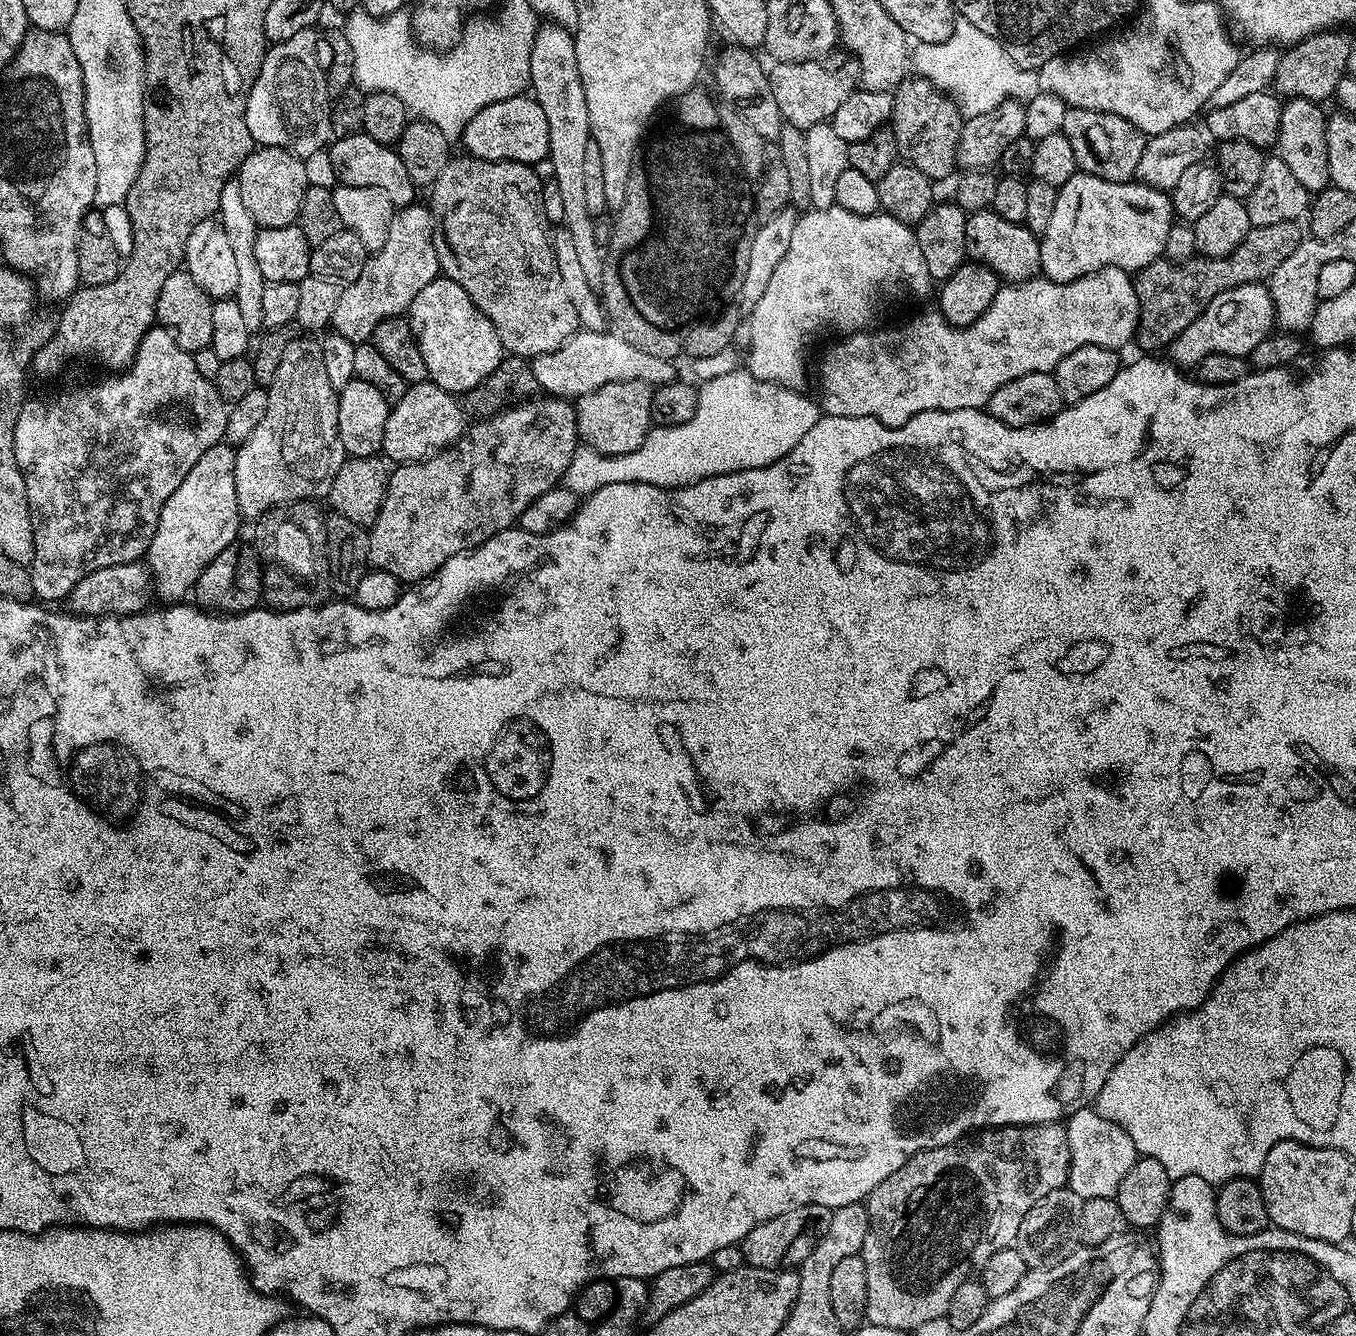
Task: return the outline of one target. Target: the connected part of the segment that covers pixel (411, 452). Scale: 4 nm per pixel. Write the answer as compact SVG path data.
M429 379L423 380L421 384L409 384L406 394L402 394L397 404L388 409L386 430L382 434L383 455L396 464L427 460L443 448L449 448L464 435L464 420L466 413L461 401L453 393L442 390Z

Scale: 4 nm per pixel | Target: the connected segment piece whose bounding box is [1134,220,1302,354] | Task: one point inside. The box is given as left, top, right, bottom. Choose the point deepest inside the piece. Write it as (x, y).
(1170, 295)

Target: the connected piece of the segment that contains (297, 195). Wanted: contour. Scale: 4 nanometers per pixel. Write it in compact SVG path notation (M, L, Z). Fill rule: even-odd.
M253 147L251 154L244 159L240 171L236 173L234 178L238 182L238 190L242 190L242 203L246 205L246 210L250 210L257 226L277 228L278 226L290 226L299 221L302 194L306 194L310 183L308 168L304 164L307 163L301 157L286 151L285 148Z

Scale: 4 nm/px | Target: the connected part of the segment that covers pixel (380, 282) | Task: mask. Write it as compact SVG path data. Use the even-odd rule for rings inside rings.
M417 202L393 211L390 230L386 233L386 246L382 246L382 250L371 253L366 266L362 266L362 274L358 274L356 280L345 283L341 287L338 306L334 306L334 318L330 328L350 343L357 345L371 341L374 326L378 326L378 322L391 316L404 316L408 307L414 302L414 298L418 298L418 290L422 290L422 286L426 286L441 275L440 259L434 243L434 213L431 207L424 205L423 208L422 204Z

